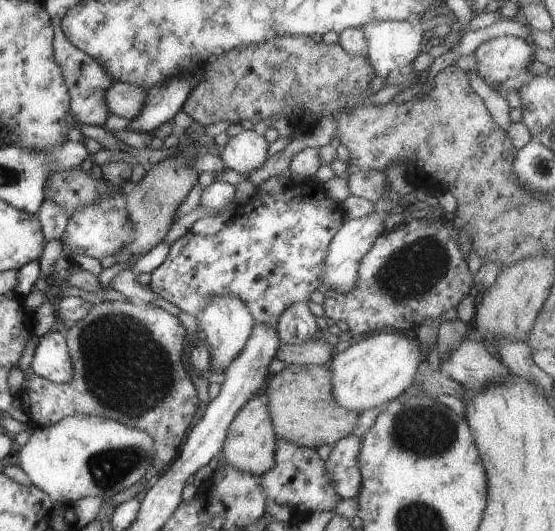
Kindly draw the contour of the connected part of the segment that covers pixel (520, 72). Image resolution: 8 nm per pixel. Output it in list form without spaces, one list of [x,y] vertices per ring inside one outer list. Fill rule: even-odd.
[[[512,35],[491,38],[489,41],[481,43],[474,52],[477,59],[476,70],[479,76],[494,90],[497,90],[500,85],[508,86],[509,91],[516,90],[519,94],[519,88],[522,89],[535,76],[527,69],[527,66],[534,60],[534,49],[535,45],[529,39],[525,40]]]

